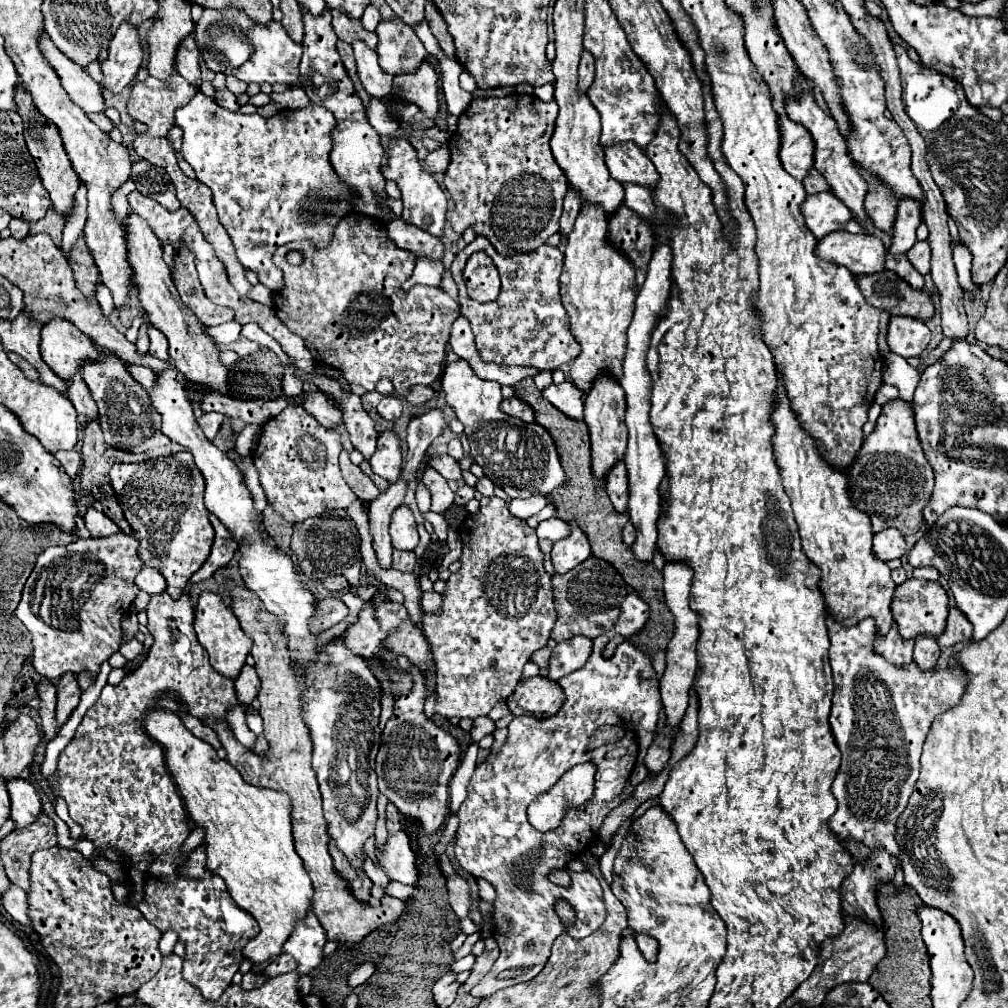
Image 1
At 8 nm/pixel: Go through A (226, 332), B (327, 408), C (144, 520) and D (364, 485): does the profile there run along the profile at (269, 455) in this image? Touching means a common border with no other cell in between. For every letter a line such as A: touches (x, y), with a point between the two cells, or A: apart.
A: apart
B: touches (314, 417)
C: apart
D: touches (344, 477)

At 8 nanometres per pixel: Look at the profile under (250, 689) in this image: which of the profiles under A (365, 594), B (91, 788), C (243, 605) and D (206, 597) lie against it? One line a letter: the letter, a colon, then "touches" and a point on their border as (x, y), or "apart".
A: apart
B: touches (236, 691)
C: touches (259, 681)
D: touches (240, 671)

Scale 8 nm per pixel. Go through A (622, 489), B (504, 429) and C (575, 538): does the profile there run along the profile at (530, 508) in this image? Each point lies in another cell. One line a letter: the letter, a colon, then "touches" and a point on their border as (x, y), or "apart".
A: apart
B: touches (530, 496)
C: apart

